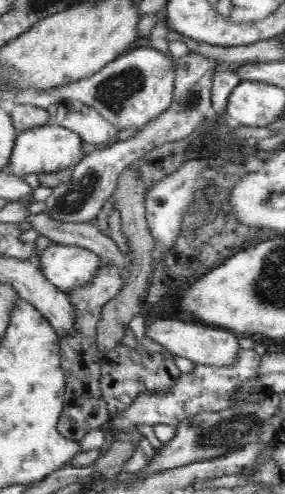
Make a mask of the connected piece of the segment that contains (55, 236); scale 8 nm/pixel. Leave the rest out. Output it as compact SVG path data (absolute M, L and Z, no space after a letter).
M44 212L30 214L26 220L40 235L47 236L54 244L80 246L97 254L100 259L108 259L120 270L131 269L131 257L126 258L116 242L100 232L95 223L66 223L49 218Z

